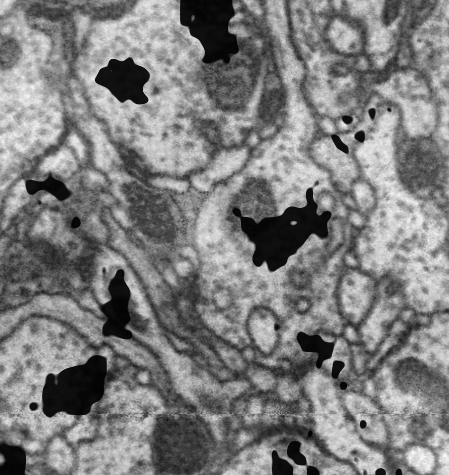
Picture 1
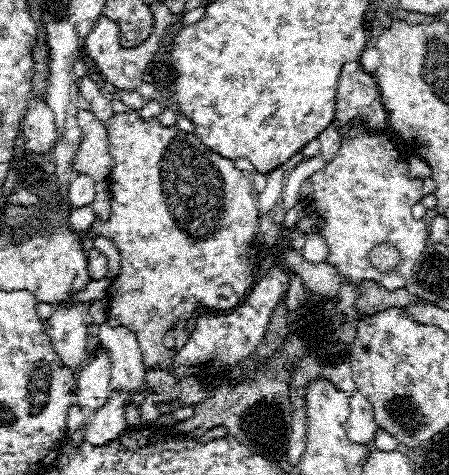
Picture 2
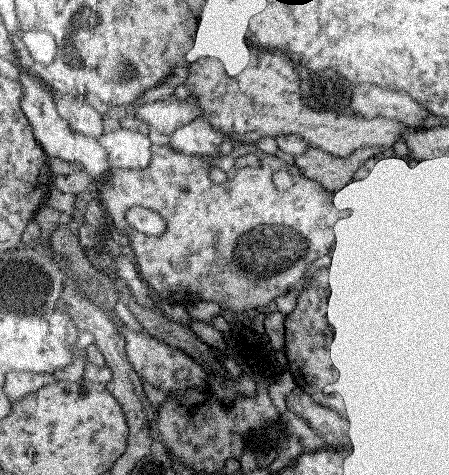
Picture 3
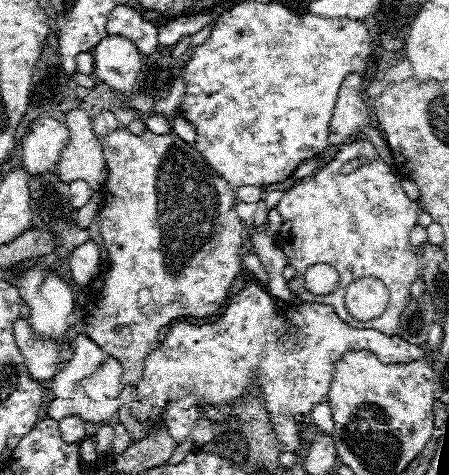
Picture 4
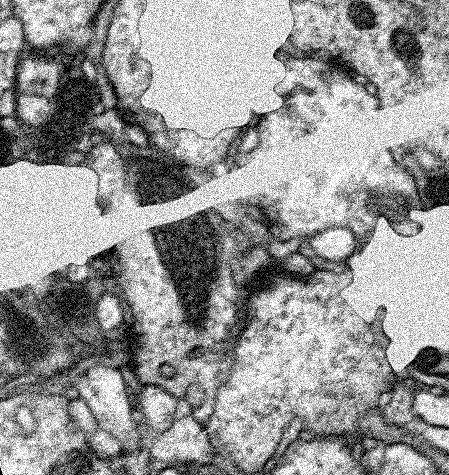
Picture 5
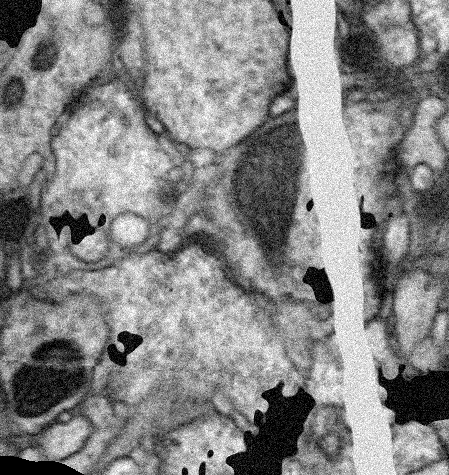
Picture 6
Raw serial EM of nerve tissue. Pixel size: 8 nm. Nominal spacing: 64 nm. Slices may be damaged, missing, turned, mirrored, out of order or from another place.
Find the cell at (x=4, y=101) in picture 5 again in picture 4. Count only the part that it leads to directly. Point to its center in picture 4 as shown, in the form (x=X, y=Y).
(x=86, y=62)

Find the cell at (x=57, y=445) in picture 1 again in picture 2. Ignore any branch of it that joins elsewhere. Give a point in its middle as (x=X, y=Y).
(x=382, y=442)

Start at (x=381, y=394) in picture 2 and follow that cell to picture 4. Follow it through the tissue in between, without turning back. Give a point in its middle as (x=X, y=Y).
(x=382, y=413)

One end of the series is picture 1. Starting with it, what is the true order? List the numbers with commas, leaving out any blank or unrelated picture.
1, 3, 2, 4, 6, 5

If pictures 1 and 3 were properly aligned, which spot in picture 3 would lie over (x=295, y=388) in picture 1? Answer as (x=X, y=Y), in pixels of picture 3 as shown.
(x=95, y=182)

